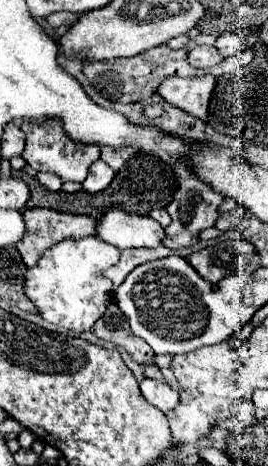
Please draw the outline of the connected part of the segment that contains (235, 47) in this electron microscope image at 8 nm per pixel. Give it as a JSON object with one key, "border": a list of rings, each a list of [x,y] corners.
{"border":[[[225,32],[225,34],[221,34],[221,36],[217,38],[215,46],[219,48],[219,52],[221,52],[225,58],[229,58],[229,56],[239,54],[239,52],[245,48],[245,38],[239,36],[239,34],[235,34],[235,32]]]}

